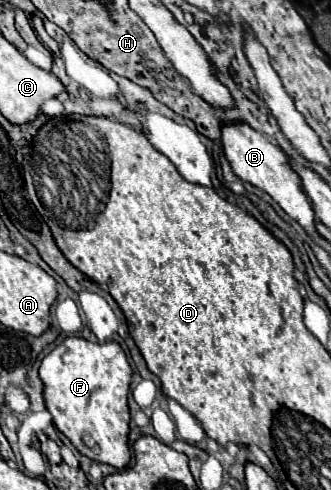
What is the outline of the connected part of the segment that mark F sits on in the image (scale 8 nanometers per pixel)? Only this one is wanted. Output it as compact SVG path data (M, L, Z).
M66 337L58 347L54 347L40 363L38 375L44 385L44 403L46 409L54 417L54 425L60 433L64 433L70 443L86 457L98 463L112 465L116 469L122 469L130 461L130 447L128 447L128 423L130 423L130 411L128 411L128 391L130 391L130 379L132 369L126 359L124 349L116 341L108 343L90 343L84 337Z

